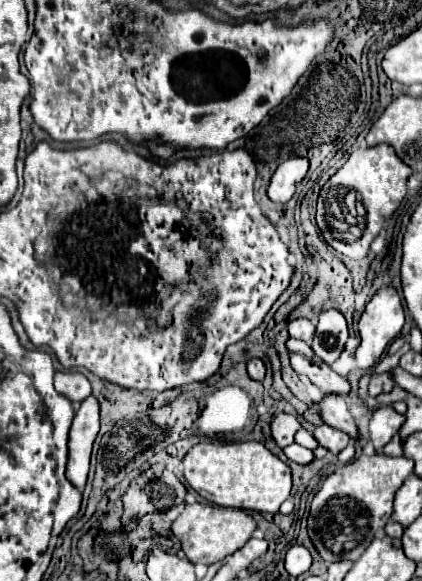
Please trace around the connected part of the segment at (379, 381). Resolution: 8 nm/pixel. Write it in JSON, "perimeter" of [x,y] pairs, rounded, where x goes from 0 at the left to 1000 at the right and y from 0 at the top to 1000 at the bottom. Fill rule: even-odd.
{"perimeter":[[[915,642],[915,645],[886,645],[886,649],[877,652],[872,680],[877,680],[877,683],[896,683],[900,676],[929,673],[929,666],[934,666],[934,656],[929,656],[924,642]]]}

